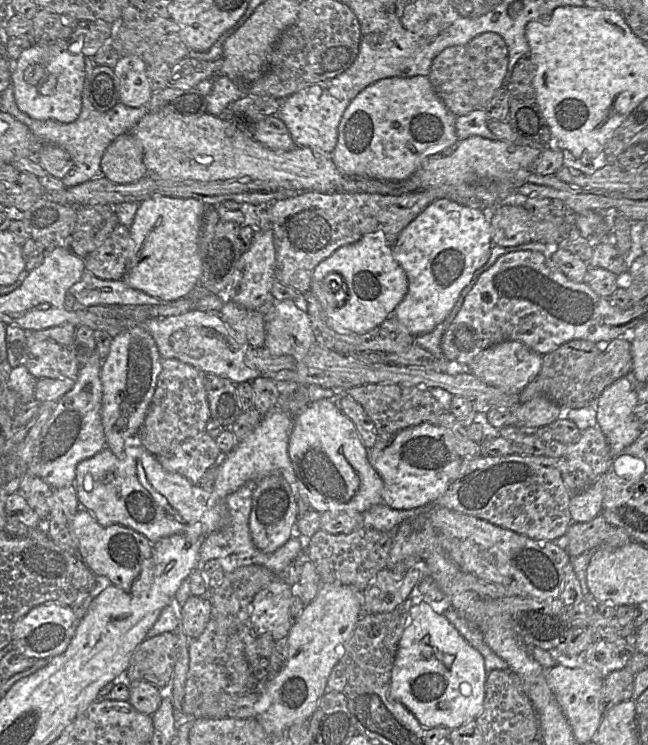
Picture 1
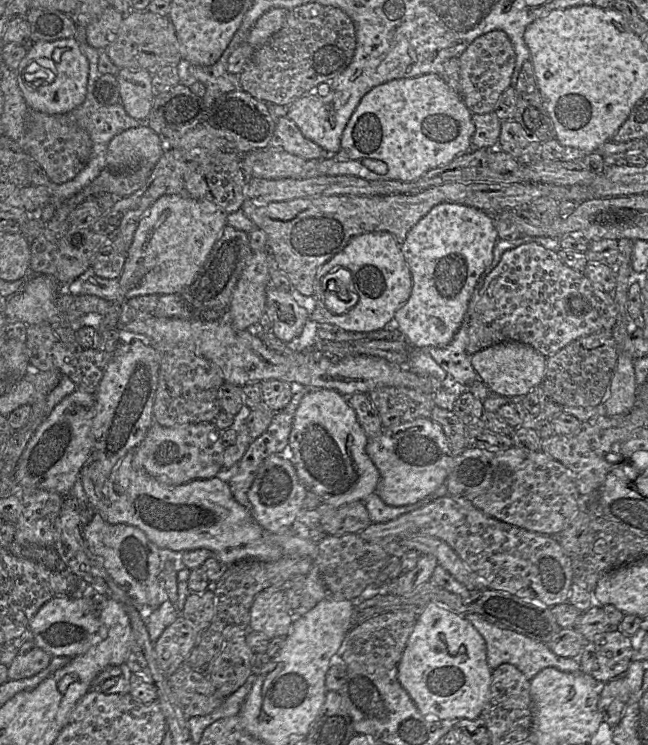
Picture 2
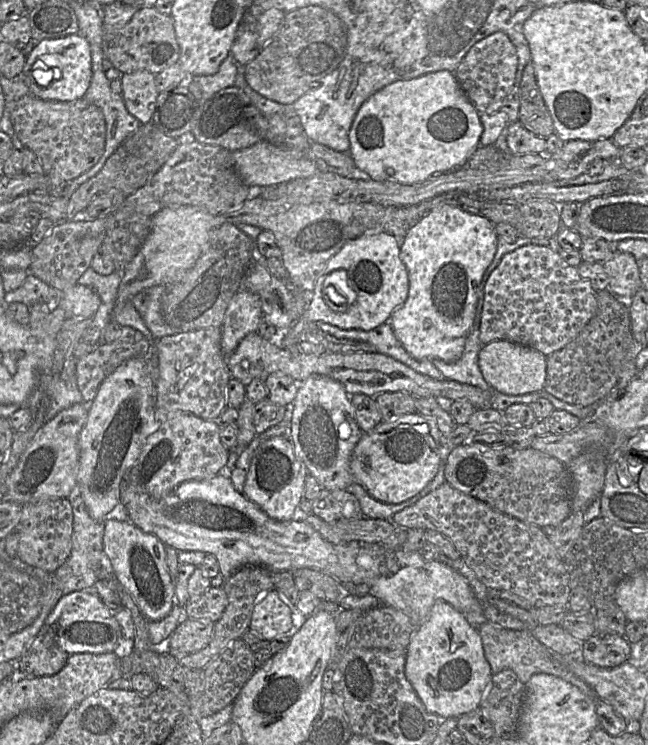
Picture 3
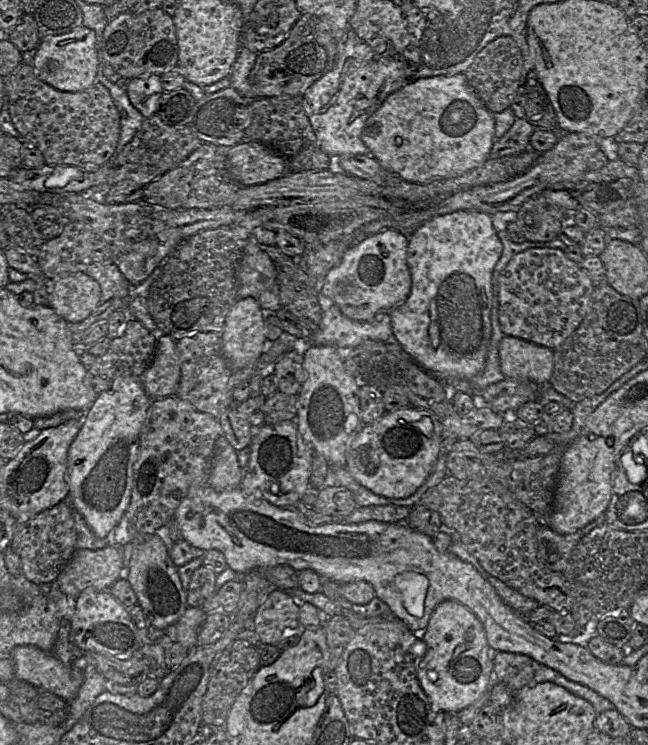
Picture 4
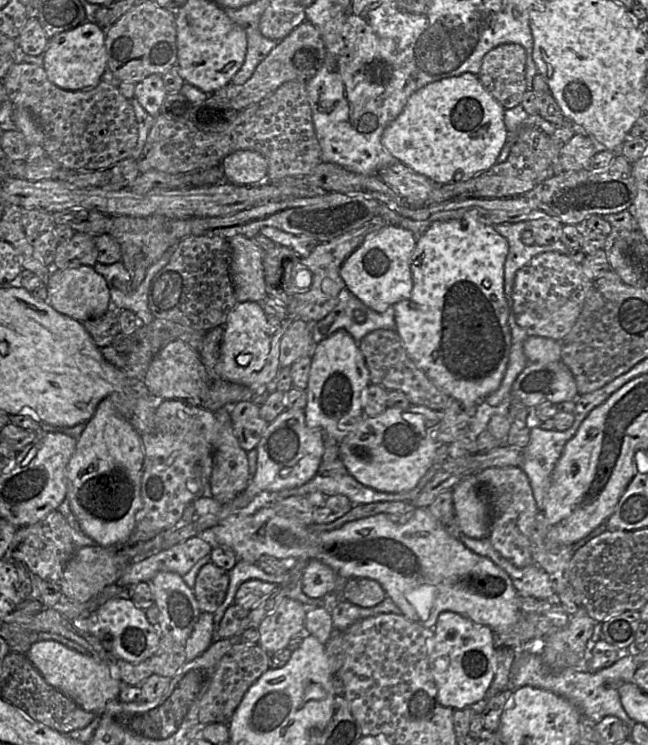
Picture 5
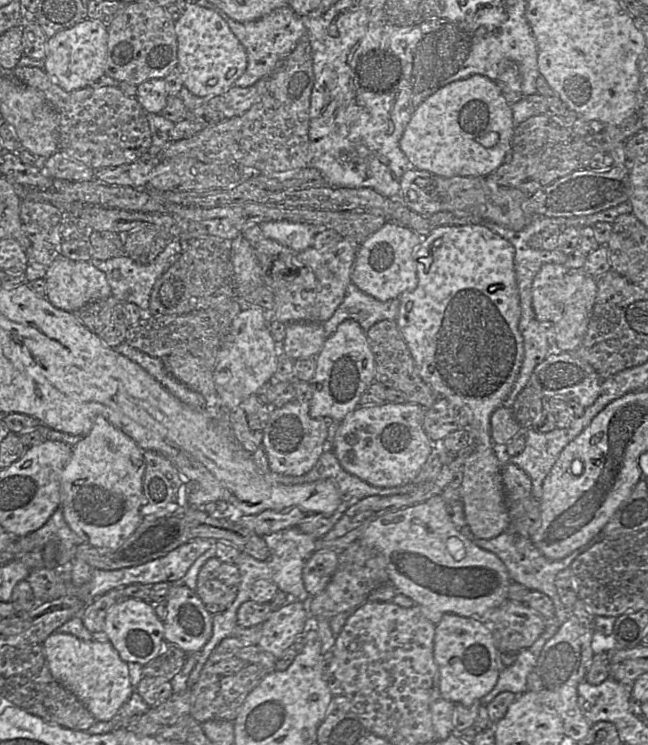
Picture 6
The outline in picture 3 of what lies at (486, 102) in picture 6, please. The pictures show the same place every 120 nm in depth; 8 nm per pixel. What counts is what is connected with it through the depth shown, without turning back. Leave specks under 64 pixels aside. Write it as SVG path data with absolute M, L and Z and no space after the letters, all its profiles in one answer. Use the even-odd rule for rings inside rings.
M437 71L427 73L425 75L410 80L402 80L393 82L381 90L371 95L359 108L351 129L349 131L350 147L348 154L353 159L355 166L365 172L370 179L395 181L401 184L417 184L421 183L434 175L452 171L456 168L466 167L465 164L471 157L476 148L480 145L480 137L483 132L483 126L480 121L480 114L475 109L472 102L460 87L455 74L450 71Z

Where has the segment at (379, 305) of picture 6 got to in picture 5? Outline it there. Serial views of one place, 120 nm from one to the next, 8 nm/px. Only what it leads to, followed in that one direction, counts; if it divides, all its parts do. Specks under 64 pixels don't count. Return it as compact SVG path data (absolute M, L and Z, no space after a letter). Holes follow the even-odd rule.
M345 287L340 292L338 303L333 310L312 324L313 339L318 344L343 329L359 343L364 336L374 330L395 330L394 308L395 305L392 305L385 312L376 312Z

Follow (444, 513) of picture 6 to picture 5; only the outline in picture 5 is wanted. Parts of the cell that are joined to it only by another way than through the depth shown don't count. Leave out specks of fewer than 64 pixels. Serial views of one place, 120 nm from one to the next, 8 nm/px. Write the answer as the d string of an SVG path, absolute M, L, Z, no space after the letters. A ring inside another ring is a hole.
M265 505L254 514L231 515L199 535L212 547L225 545L231 548L238 561L256 563L263 555L279 560L317 559L330 566L337 574L347 579L369 578L378 581L388 597L408 619L425 628L433 628L440 613L452 611L470 620L491 628L495 635L510 630L520 619L519 595L509 575L490 559L467 548L459 539L450 536L427 508L416 508L405 516L389 516L385 513L353 520L340 528L313 531L296 518L279 515L272 506Z

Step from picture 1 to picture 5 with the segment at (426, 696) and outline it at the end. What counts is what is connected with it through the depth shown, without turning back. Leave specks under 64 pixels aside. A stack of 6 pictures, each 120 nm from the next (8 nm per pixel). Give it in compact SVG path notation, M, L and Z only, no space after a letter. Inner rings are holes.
M452 612L439 614L430 642L429 671L437 686L437 699L442 706L463 709L486 697L495 671L495 634L490 627Z

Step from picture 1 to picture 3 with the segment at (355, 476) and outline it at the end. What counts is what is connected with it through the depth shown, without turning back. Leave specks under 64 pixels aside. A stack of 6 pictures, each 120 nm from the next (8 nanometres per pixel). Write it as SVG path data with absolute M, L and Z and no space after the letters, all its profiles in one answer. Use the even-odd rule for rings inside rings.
M313 374L299 383L293 401L290 432L295 456L323 489L343 490L355 481L350 471L350 459L363 432L357 424L350 395L340 382Z

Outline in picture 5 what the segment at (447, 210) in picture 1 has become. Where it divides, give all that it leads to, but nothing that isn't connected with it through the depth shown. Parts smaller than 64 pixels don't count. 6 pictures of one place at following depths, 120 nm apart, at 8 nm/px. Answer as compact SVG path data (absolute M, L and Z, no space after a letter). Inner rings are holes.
M465 214L462 218L456 220L434 222L423 234L417 236L417 243L410 258L413 278L411 295L395 304L395 330L401 338L409 358L438 389L460 402L472 402L478 405L500 387L507 368L512 346L508 323L508 305L504 294L504 264L508 250L507 240L498 234L492 225L472 218L470 214Z

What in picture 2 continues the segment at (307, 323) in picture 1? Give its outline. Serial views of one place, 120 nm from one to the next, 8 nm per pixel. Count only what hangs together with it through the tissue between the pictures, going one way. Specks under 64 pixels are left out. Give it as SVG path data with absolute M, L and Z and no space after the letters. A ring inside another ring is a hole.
M269 284L266 295L266 314L271 321L271 332L273 332L278 339L288 344L301 334L303 326L309 318L309 314L306 309L293 299L290 292L277 290Z

